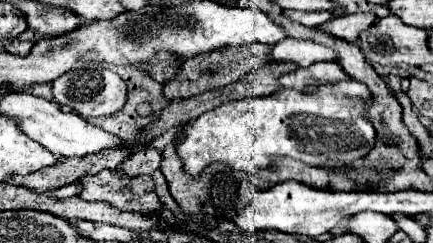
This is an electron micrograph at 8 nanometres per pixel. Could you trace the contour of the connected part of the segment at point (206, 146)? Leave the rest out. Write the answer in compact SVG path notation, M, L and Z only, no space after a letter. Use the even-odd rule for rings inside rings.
M346 78L334 84L318 84L310 92L296 90L296 88L282 88L276 94L262 96L262 98L230 100L198 116L196 120L188 122L186 128L180 130L182 136L178 136L176 154L184 164L184 172L192 178L198 178L212 162L222 162L232 170L256 174L260 168L268 168L274 156L288 156L294 160L302 160L310 166L322 166L328 160L350 164L360 156L366 156L376 140L374 128L362 114L364 104L368 102L370 102L368 86L354 78Z

